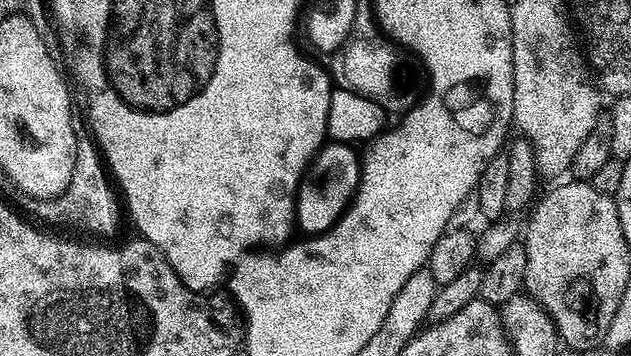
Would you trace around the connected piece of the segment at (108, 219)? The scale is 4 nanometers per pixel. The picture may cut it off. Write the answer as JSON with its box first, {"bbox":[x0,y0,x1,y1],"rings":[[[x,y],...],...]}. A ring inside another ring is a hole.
{"bbox":[31,130,122,237],"rings":[[[77,130],[76,160],[74,173],[70,177],[70,185],[56,199],[33,202],[31,218],[33,220],[45,219],[48,223],[60,222],[64,227],[73,227],[76,231],[85,231],[86,234],[92,235],[88,237],[112,235],[120,227],[122,203],[114,187],[114,192],[112,192],[111,186],[113,187],[113,184],[110,182],[109,172],[102,162],[101,152],[98,150],[98,144],[91,130]],[[108,179],[110,184],[108,184]]]}

